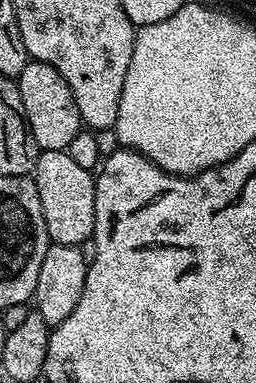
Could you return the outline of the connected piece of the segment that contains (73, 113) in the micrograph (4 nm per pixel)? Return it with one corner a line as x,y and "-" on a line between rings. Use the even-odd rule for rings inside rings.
31,60
25,70
21,70
17,83
21,106
25,106
25,118
35,144
45,152
66,152
69,142
73,142
73,138
77,138
77,134
84,127
77,110
77,102
73,102
73,90
69,90
69,82
65,82
65,78
61,78
61,74
53,70
53,66
40,60

